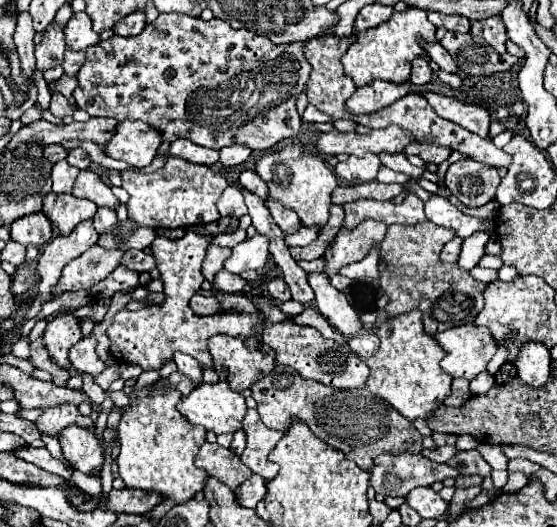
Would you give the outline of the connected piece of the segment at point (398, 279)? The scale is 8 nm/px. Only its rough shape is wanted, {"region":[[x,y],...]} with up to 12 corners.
{"region":[[390,225],[380,287],[428,335],[472,323],[486,285],[440,261],[452,229]]}

